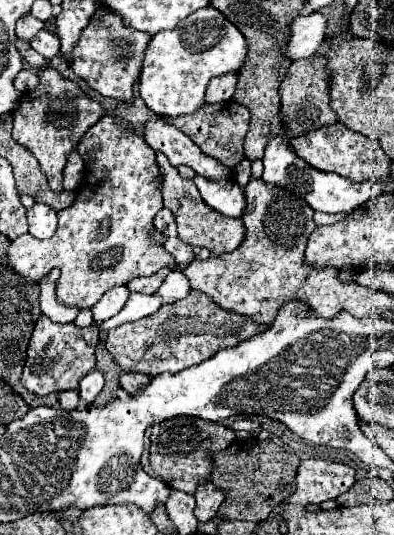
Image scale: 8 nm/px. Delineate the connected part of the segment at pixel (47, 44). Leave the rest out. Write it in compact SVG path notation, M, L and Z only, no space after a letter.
M47 30L37 32L37 36L31 40L31 48L37 50L41 56L45 58L53 58L55 54L59 54L59 38Z

